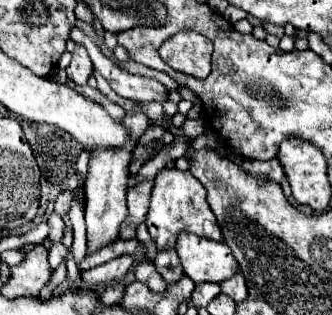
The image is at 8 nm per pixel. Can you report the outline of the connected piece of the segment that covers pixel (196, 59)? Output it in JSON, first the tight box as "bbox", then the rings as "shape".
{"bbox":[160,31,212,77],"shape":[[[180,31],[160,45],[160,57],[174,69],[206,77],[210,73],[212,41],[196,31]]]}

